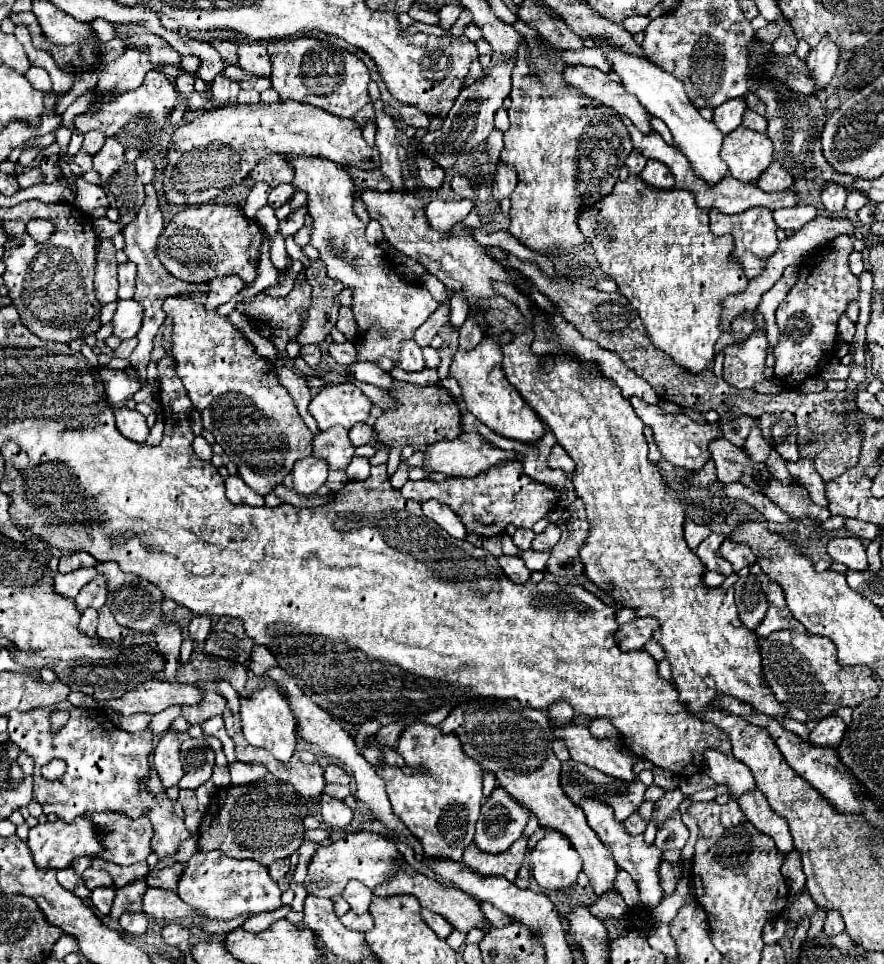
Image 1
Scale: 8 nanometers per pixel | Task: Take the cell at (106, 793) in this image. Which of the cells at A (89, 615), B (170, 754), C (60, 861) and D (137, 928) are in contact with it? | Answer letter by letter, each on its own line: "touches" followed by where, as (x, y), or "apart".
A: apart
B: touches (152, 751)
C: touches (73, 820)
D: apart

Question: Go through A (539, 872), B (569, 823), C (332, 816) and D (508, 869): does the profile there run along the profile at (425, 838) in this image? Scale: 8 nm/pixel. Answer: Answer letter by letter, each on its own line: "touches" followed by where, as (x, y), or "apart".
A: apart
B: touches (461, 745)
C: apart
D: touches (464, 851)

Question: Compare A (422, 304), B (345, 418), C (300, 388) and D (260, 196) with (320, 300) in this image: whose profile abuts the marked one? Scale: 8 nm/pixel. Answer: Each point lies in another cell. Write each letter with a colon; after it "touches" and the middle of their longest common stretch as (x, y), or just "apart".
A: touches (328, 275)
B: apart
C: apart
D: apart

